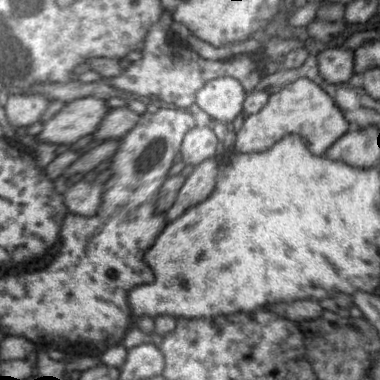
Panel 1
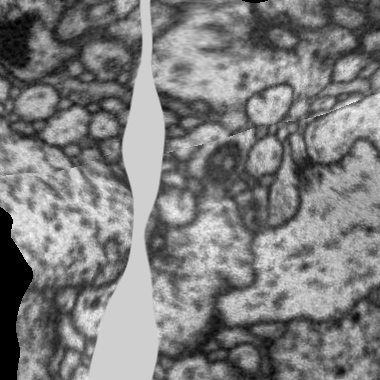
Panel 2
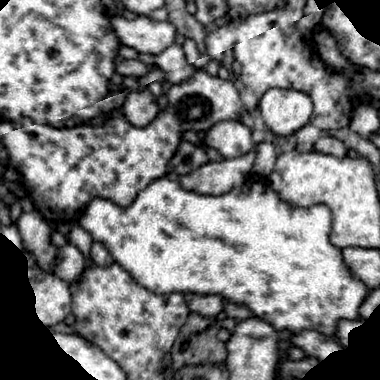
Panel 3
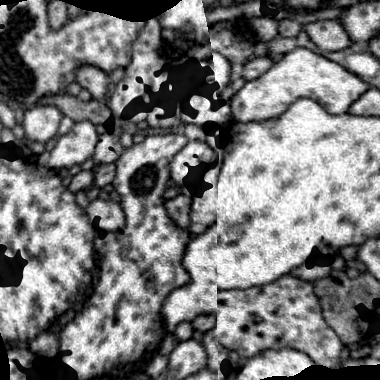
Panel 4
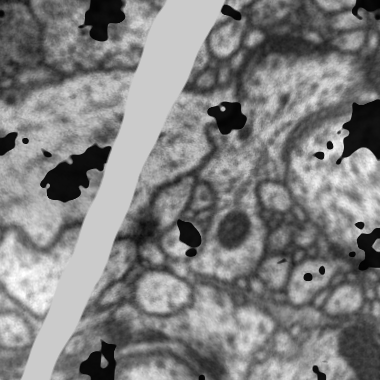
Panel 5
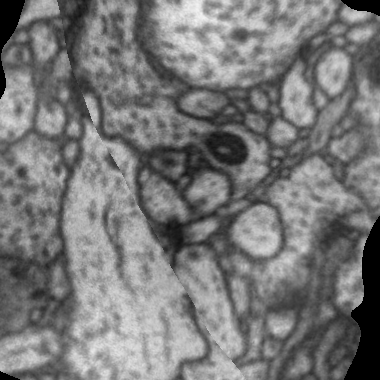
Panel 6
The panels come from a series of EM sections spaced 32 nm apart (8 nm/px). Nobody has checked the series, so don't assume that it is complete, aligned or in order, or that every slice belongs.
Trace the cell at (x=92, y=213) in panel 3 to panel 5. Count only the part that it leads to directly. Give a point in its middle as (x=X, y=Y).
(x=37, y=150)

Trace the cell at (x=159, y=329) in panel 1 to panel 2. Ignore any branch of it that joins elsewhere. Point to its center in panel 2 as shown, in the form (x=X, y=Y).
(x=268, y=332)

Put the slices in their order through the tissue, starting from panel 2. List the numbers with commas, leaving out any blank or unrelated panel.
2, 3, 6, 4, 5, 1

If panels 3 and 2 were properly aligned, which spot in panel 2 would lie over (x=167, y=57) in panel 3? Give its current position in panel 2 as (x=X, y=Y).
(x=98, y=128)

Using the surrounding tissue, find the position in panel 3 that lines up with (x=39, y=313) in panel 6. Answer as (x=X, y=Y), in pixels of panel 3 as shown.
(x=223, y=332)

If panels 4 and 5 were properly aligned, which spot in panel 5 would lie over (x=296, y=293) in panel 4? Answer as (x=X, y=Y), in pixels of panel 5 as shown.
(x=64, y=57)

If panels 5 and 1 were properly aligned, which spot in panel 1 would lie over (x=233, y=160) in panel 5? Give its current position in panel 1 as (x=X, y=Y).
(x=121, y=246)

